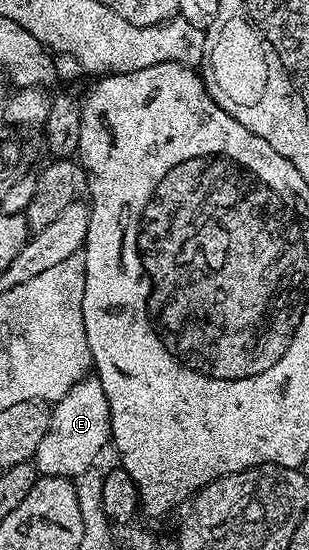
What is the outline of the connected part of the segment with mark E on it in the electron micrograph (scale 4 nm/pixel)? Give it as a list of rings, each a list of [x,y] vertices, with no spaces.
[[[95,378],[80,380],[68,393],[55,401],[50,408],[52,417],[46,434],[42,434],[34,457],[37,473],[50,477],[75,479],[88,472],[98,461],[100,452],[109,445],[112,434],[110,426],[110,402],[106,402],[106,390]]]

